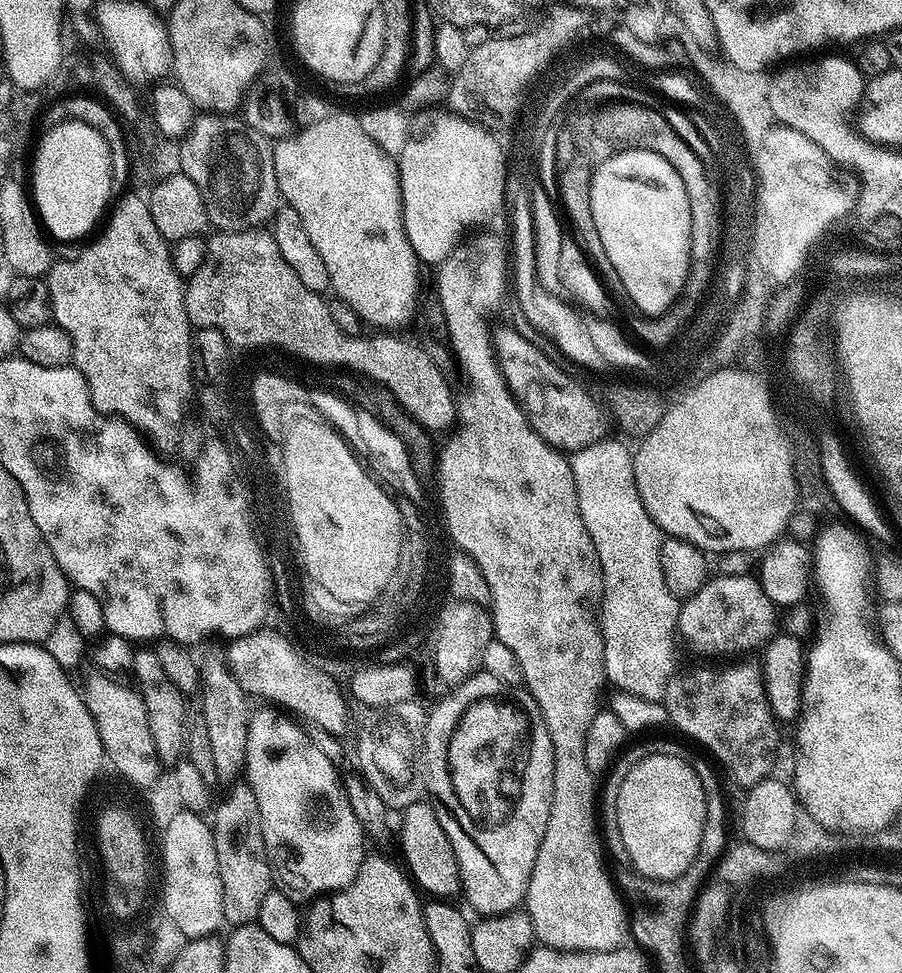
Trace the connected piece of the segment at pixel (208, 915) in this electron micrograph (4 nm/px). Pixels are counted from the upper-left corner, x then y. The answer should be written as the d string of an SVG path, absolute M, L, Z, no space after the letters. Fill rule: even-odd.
M187 810L173 811L167 817L168 822L162 830L168 834L168 844L162 849L164 856L164 908L168 911L167 919L188 938L211 936L219 933L220 927L225 927L226 921L222 910L222 878L218 874L218 854L214 850L214 834L212 824L198 812Z

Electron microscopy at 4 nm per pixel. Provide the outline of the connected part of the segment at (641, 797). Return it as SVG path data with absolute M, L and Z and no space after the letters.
M654 754L642 758L618 789L618 820L615 831L620 832L618 843L626 846L626 854L630 854L630 865L637 868L649 881L677 880L694 862L698 854L698 846L702 842L704 823L708 817L706 794L702 790L700 773L691 763L687 764L684 756L670 754Z

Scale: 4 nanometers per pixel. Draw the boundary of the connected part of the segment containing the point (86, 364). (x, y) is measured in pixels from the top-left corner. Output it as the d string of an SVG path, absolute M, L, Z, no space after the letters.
M121 195L111 205L108 225L107 220L103 225L104 233L89 248L82 249L73 260L57 259L48 269L46 283L50 290L52 320L70 338L72 364L88 384L94 407L124 420L141 434L171 441L172 408L176 408L176 421L184 422L190 404L183 397L187 395L188 381L194 378L190 363L191 340L184 336L182 325L188 317L184 309L186 284L172 265L169 241L158 234L158 226L154 226L154 218L150 218L147 199L143 195L128 195Z

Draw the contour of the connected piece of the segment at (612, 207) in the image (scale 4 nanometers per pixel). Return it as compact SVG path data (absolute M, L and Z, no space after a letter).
M635 148L625 152L615 152L606 162L602 162L592 173L590 182L590 210L594 210L596 224L600 224L600 236L604 236L604 248L612 256L612 269L619 287L624 288L632 304L649 318L665 315L687 282L691 256L690 202L687 200L686 186L678 178L678 170L658 158L650 150Z

